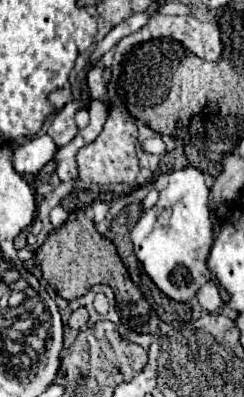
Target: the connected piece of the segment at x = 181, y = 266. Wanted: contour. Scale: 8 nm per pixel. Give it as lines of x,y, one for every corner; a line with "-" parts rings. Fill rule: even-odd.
195,167
171,171
169,183
159,193
155,207
141,215
133,227
131,241
135,257
159,291
177,303
189,303
207,281
213,281
207,269
207,257
213,245
213,221
205,175

